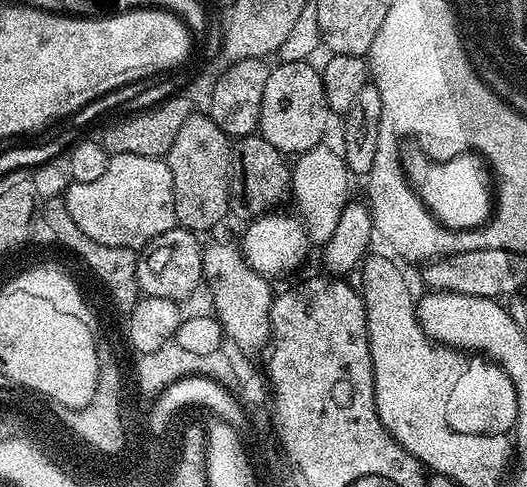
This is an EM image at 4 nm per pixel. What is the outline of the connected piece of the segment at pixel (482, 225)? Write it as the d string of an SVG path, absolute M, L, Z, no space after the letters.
M417 144L417 151L415 151L415 156L405 156L405 162L407 162L407 168L409 170L415 170L411 174L417 188L421 190L421 194L425 196L427 200L427 210L429 212L437 212L437 226L439 226L440 231L449 232L451 236L455 235L470 235L471 233L487 232L489 228L489 220L491 220L491 206L495 204L495 200L487 200L488 198L493 198L491 192L497 192L497 190L491 190L491 182L493 179L492 169L489 167L486 159L478 152L474 150L463 150L463 162L457 162L453 164L453 168L447 168L447 154L445 154L445 166L435 166L435 156L434 158L429 158L425 154L423 147Z

